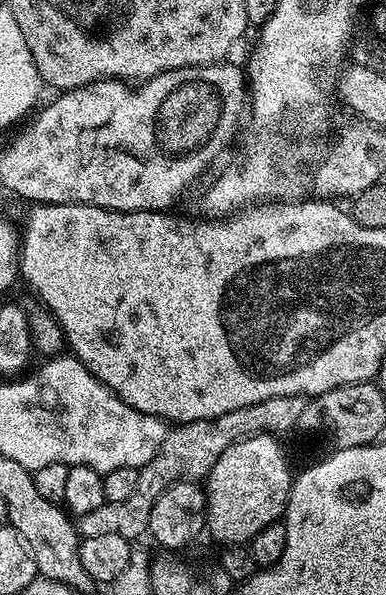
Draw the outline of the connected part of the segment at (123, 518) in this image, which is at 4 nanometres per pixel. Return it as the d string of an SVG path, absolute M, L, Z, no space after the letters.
M276 395L276 399L264 399L260 403L252 403L248 407L240 407L240 411L228 411L228 415L220 415L216 419L189 421L186 425L175 424L167 432L160 451L152 455L152 459L138 470L139 482L136 489L123 502L106 500L96 511L88 511L88 515L77 518L76 528L82 537L96 539L99 535L120 535L131 543L137 537L145 538L150 527L152 503L164 495L168 487L177 481L197 482L204 479L212 471L216 459L232 447L232 443L240 443L240 439L254 437L257 433L273 433L283 435L297 426L300 415L304 415L307 398L300 395Z

